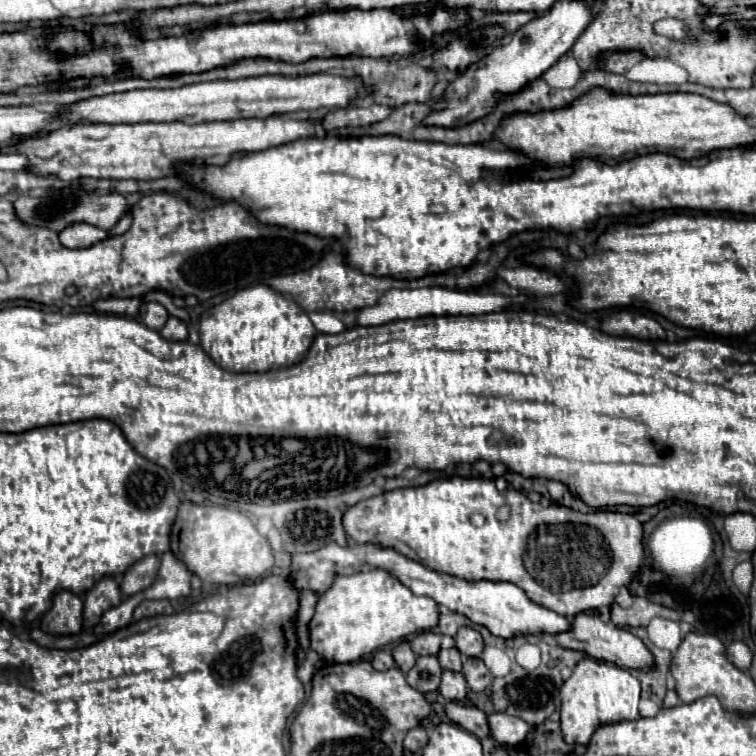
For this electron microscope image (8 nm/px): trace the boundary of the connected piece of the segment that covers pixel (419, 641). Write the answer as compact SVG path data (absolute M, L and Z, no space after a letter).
M420 632L412 642L412 652L416 656L426 656L426 654L436 654L440 650L440 636L434 632Z

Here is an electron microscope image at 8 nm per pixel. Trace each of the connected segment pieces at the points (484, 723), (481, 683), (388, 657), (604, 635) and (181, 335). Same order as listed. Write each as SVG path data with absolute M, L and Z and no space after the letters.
M450 702L450 704L446 704L446 714L452 722L466 728L468 732L472 732L478 738L490 738L492 736L490 726L488 726L488 716L474 706L460 706L456 702Z
M470 658L464 664L464 676L466 676L470 690L474 692L482 692L492 684L492 676L480 658Z
M378 650L374 654L374 658L372 658L372 666L376 670L390 670L394 666L394 658L392 658L392 654L388 650Z
M586 614L574 616L572 618L572 630L558 634L556 640L564 648L582 650L582 652L586 652L588 656L592 656L596 660L606 660L606 662L612 662L620 668L634 668L634 670L654 668L654 654L644 646L644 642L638 636L630 634L624 628L604 624L598 616L586 616Z
M170 316L166 326L160 330L160 334L166 338L166 340L188 340L188 328L182 320Z

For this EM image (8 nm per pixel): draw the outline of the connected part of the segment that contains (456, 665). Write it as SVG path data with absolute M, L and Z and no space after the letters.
M448 648L448 650L440 650L438 654L436 654L436 658L438 658L438 662L440 662L440 666L444 668L444 670L454 670L454 672L458 672L458 670L462 670L462 662L460 662L460 652L458 652L458 648Z

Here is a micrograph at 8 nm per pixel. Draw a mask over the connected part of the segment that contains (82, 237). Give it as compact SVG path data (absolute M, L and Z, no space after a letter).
M72 224L70 228L64 228L58 236L66 248L78 248L78 250L90 248L108 238L106 232L102 232L100 228L94 228L90 224Z

